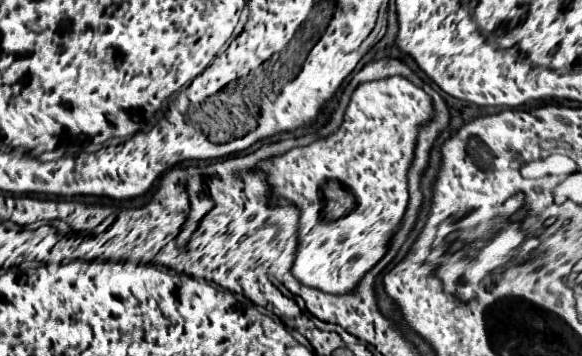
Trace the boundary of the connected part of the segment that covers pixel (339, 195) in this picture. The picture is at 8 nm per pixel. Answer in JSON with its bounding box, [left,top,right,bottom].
[262,76,432,294]

